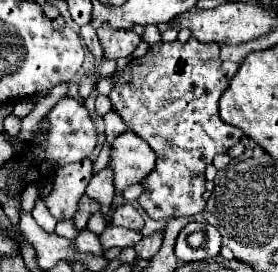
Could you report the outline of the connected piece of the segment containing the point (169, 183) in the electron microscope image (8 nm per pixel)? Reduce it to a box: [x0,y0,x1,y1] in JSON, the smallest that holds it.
[109,39,243,219]

